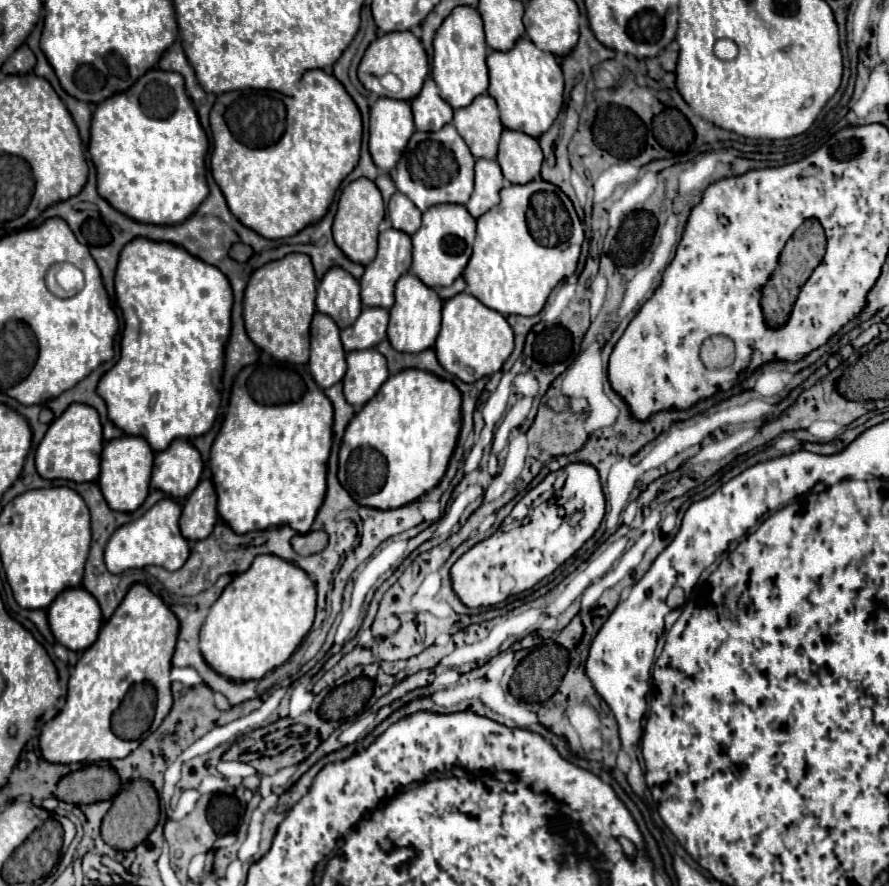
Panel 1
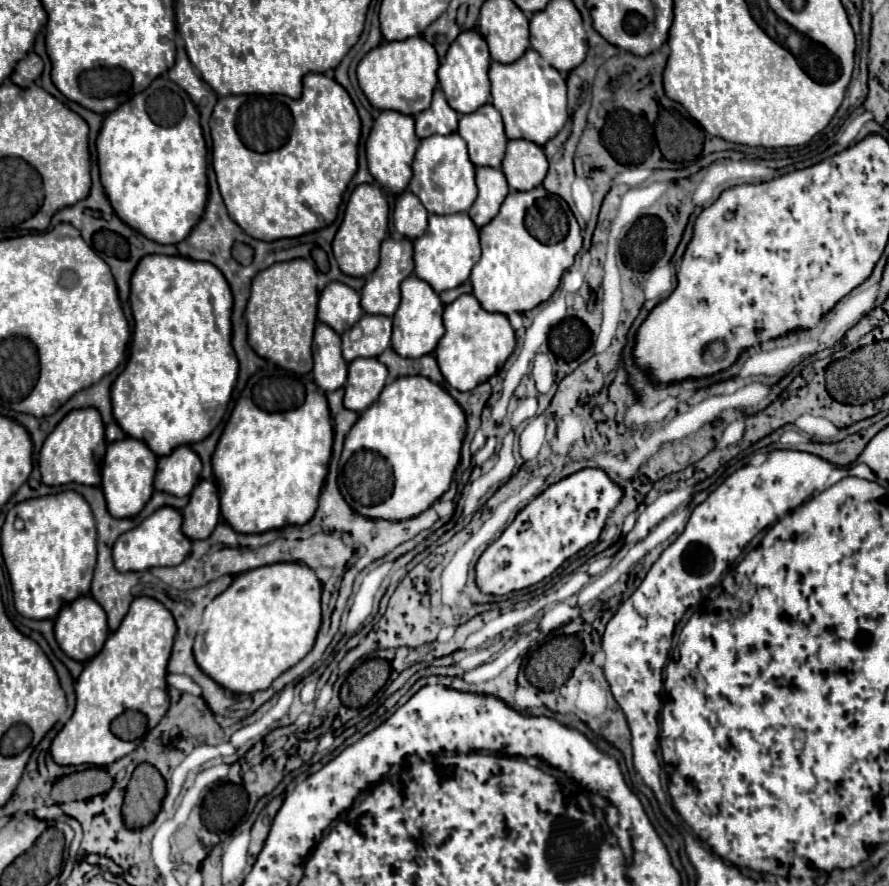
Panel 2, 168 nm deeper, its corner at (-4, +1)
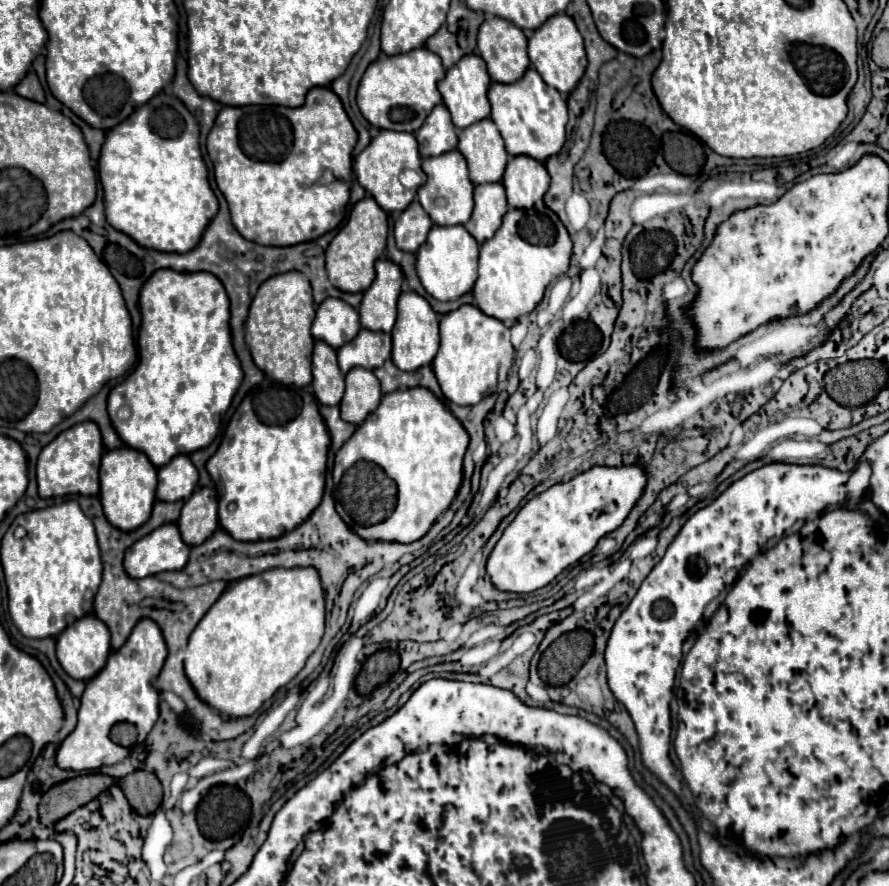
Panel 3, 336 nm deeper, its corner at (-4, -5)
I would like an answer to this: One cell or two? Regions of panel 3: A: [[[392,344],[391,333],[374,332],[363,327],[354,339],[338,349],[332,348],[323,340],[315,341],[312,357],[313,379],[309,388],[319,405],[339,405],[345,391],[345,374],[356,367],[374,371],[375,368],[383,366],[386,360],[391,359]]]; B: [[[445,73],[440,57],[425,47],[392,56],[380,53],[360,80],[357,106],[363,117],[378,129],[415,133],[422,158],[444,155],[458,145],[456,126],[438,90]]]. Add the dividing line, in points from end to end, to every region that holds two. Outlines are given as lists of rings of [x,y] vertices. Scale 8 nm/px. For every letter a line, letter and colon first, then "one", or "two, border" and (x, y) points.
A: two, border (337, 349), (336, 359), (338, 367), (344, 375)
B: two, border (442, 103), (440, 102), (426, 116), (415, 133)

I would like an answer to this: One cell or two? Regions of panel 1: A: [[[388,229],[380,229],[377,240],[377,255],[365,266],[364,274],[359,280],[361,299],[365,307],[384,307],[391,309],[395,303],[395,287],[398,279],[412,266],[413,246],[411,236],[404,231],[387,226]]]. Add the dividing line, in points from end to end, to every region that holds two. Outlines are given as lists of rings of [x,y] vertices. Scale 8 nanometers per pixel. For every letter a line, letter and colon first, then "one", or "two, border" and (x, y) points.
A: one

